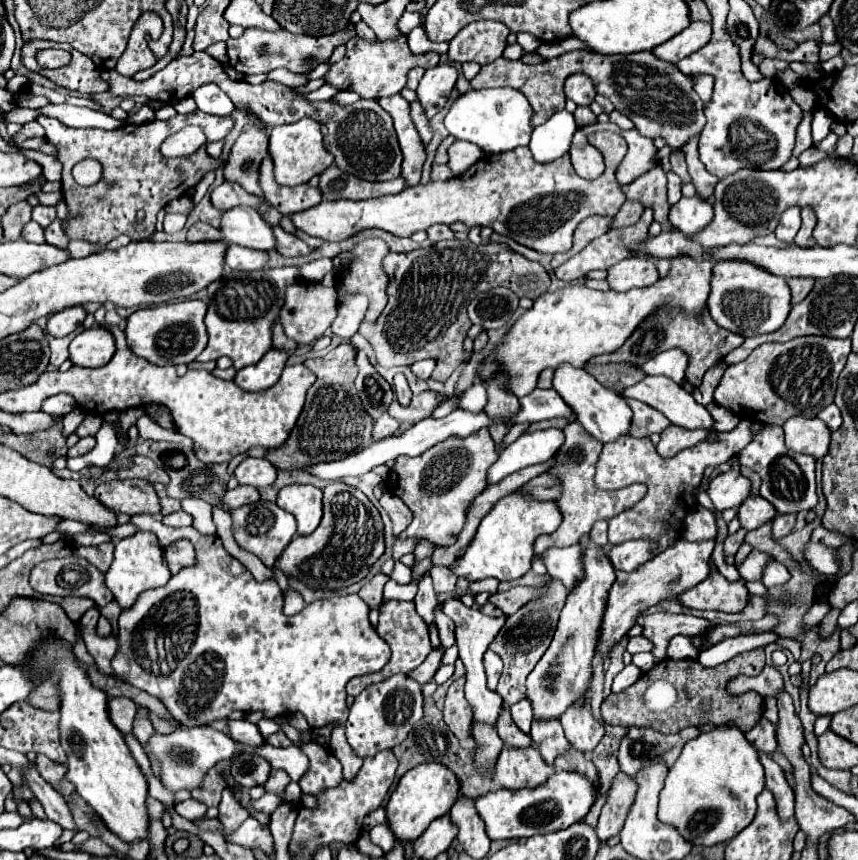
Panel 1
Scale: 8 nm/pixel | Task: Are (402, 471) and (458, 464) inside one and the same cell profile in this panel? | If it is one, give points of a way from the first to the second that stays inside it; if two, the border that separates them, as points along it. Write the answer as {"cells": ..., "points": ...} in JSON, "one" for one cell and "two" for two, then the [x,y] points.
{"cells":"one","points":[[447,459]]}

